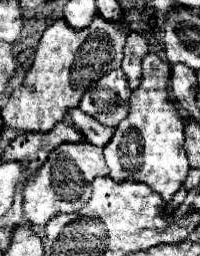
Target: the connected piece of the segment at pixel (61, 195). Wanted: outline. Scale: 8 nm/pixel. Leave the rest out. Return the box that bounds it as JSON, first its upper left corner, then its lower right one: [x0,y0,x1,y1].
[24,144,108,230]

